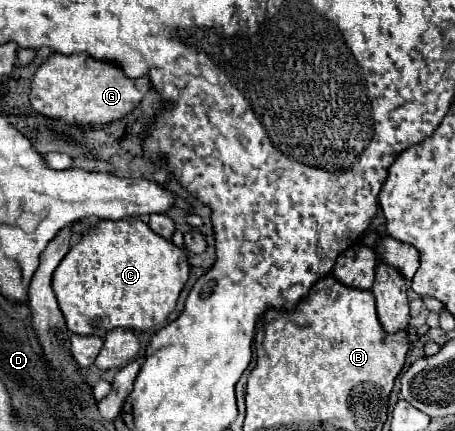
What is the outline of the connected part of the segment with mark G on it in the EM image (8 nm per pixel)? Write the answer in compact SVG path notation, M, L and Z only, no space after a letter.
M51 54L39 66L31 86L31 106L47 118L61 118L75 124L107 124L131 112L141 98L149 92L149 78L127 78L113 62L95 60L89 54Z

